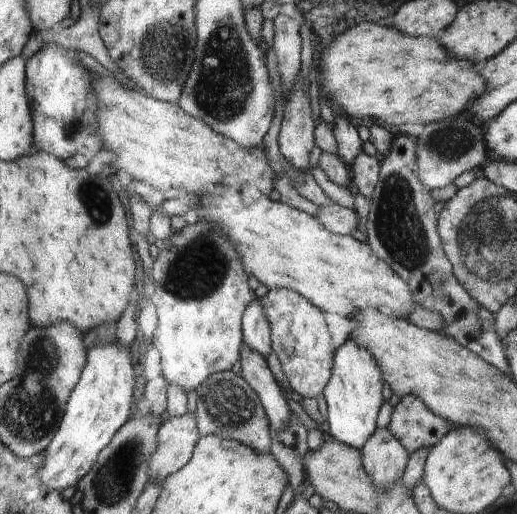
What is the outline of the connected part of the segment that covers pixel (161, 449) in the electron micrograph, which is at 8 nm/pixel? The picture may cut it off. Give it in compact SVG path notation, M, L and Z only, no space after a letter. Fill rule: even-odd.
M186 412L180 417L168 418L157 434L158 447L149 462L150 480L162 483L169 475L182 469L191 460L197 441L201 438L196 412Z

